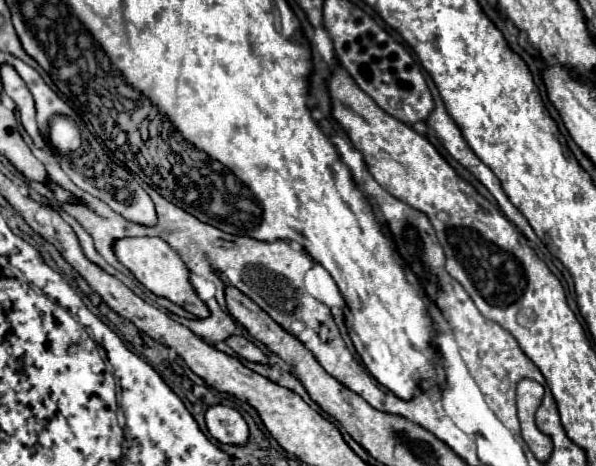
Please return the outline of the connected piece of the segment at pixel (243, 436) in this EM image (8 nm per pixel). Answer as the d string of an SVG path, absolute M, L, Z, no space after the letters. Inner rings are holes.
M214 405L206 411L206 425L218 443L244 445L250 435L246 419L236 409L224 405Z

